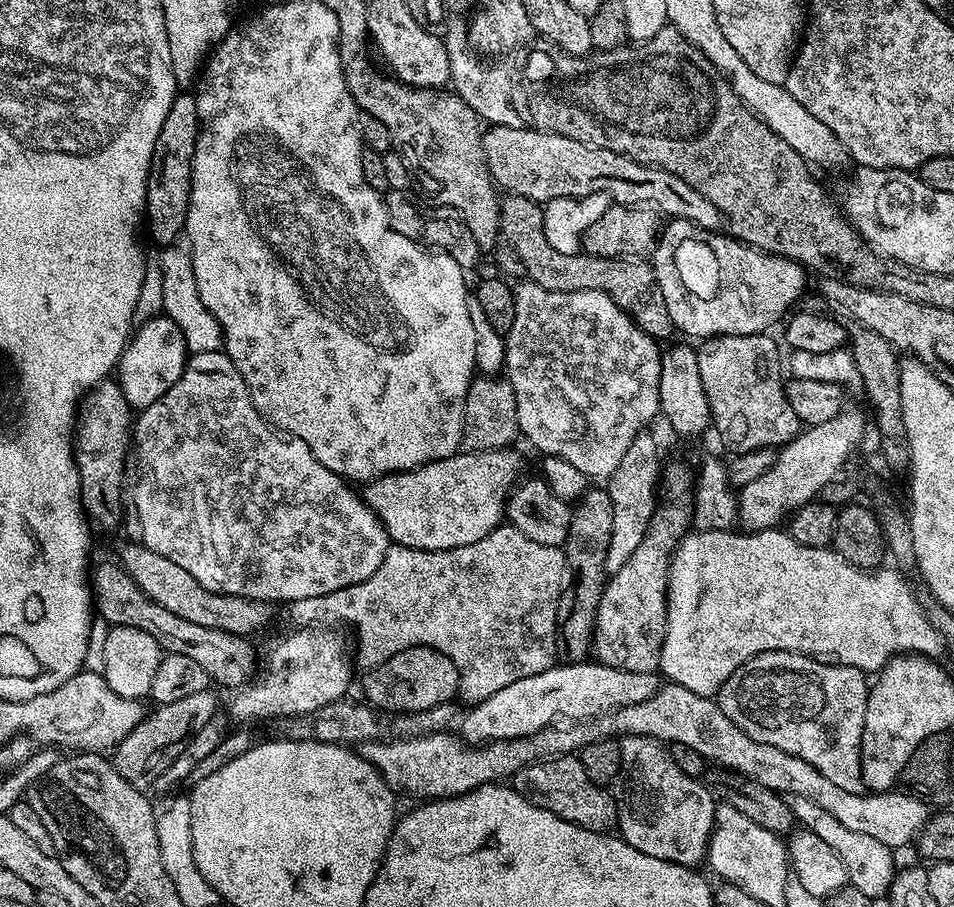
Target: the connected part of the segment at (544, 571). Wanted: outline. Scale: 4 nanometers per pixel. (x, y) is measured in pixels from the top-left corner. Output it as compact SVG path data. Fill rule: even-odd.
M501 526L490 534L486 534L486 538L482 538L478 542L470 542L470 546L458 546L450 550L414 550L401 544L389 547L388 553L384 555L384 560L378 566L378 570L374 570L374 574L370 574L370 578L366 578L354 586L346 586L342 590L334 590L334 594L293 600L287 605L287 608L288 616L296 623L293 625L297 629L349 624L353 634L356 635L354 660L359 667L361 664L361 669L364 670L386 662L391 656L407 648L433 648L446 654L446 658L450 658L450 662L454 662L454 666L458 666L459 695L465 696L469 705L474 705L490 698L490 694L498 694L498 690L502 690L502 686L510 686L510 682L518 682L518 678L530 678L534 674L542 674L542 670L553 667L554 661L557 659L555 656L558 656L558 629L556 627L558 602L564 593L564 585L568 583L569 579L568 563L564 557L563 548L542 546L542 542L534 542L531 538L526 538L526 534L522 534L522 530L511 526Z

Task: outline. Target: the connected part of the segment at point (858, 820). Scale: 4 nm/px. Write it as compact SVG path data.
M671 682L665 683L646 702L618 708L594 720L544 728L541 732L517 740L493 740L490 744L473 746L459 735L451 736L450 733L445 730L431 732L428 736L410 736L403 740L369 740L359 745L358 751L362 758L366 758L366 762L374 765L382 774L393 792L420 796L416 798L447 798L473 792L483 784L507 781L515 772L537 760L579 753L580 749L595 740L649 736L668 746L690 746L690 750L698 750L705 761L712 763L713 760L720 764L716 766L721 769L737 772L754 782L762 782L762 786L779 792L785 798L802 794L802 798L810 798L822 806L826 814L838 818L846 830L866 834L893 850L906 847L911 840L913 843L930 815L930 808L916 794L904 790L869 794L867 791L851 792L842 790L842 786L834 786L834 782L810 766L810 762L794 754L786 754L786 750L778 750L778 746L758 742L750 738L750 734L738 730L738 726L734 726L734 722L722 714L719 703L713 697L694 694L694 690L686 690L686 686Z

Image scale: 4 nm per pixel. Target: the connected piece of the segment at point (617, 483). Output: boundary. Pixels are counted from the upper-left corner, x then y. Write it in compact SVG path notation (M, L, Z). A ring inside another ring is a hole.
M642 430L636 435L634 442L630 442L627 447L626 454L622 454L622 462L618 462L618 466L606 480L610 502L614 502L614 530L610 530L610 546L604 563L604 571L608 574L626 566L626 558L634 554L634 550L648 533L652 516L658 507L656 492L658 496L658 485L662 480L662 459L656 453L656 440L650 433L651 431Z

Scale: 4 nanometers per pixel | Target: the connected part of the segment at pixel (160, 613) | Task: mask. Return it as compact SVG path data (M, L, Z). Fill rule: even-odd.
M119 563L100 564L97 568L95 565L90 572L90 587L92 589L94 608L99 619L101 616L102 619L109 620L107 623L112 626L134 626L138 630L146 630L146 634L150 634L150 638L154 638L154 642L158 642L158 646L165 653L182 654L185 658L198 662L198 666L202 666L202 670L206 670L209 681L213 685L221 684L222 687L228 688L227 690L235 690L243 688L249 680L257 675L256 648L251 644L251 639L235 636L210 626L198 626L195 622L189 622L178 614L170 614L170 610L158 606L158 602L154 602L154 598L150 598L141 590L134 582L134 578L130 578L130 574L126 569L121 568Z

